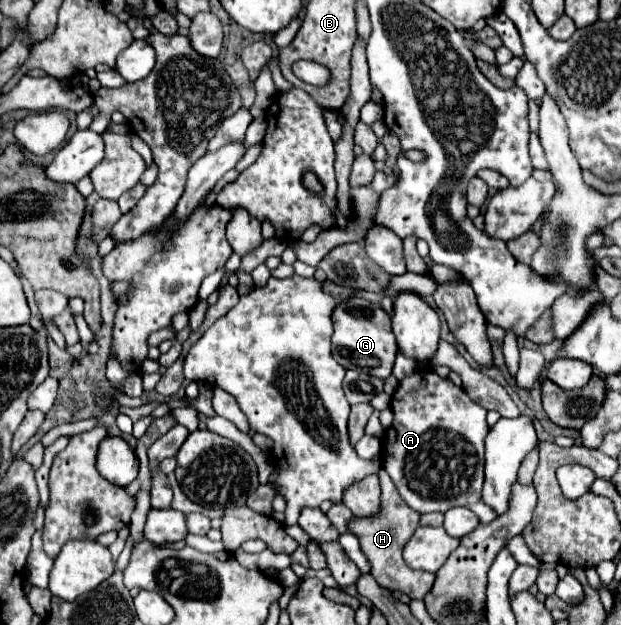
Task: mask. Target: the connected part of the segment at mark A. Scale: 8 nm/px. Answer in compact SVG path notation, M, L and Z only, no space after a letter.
M423 368L423 372L415 372L413 376L407 376L399 382L399 388L393 394L391 410L395 414L393 426L383 436L383 448L381 448L381 464L383 470L391 476L393 484L397 486L403 500L417 510L419 514L427 512L447 512L455 506L467 506L473 510L483 524L489 524L497 518L497 512L487 506L481 498L483 488L483 444L485 436L489 432L485 414L481 406L477 406L463 388L455 386L449 378L439 378L433 370Z

